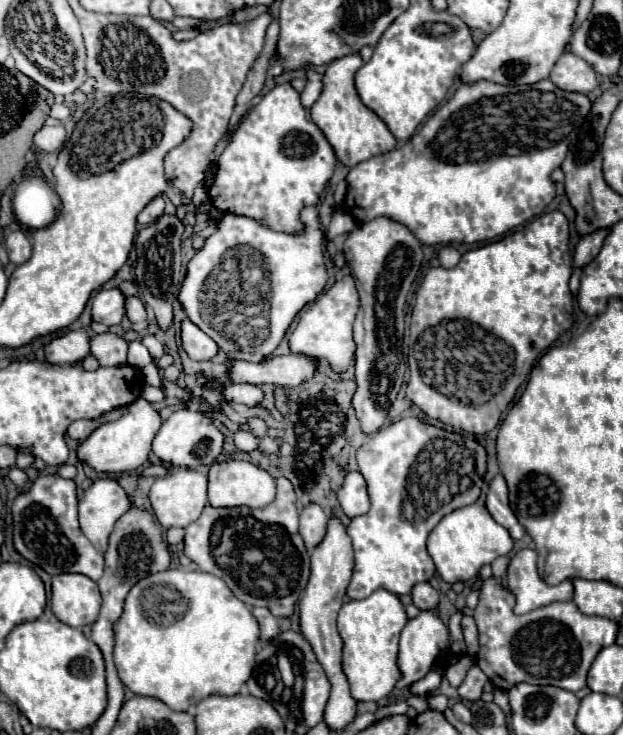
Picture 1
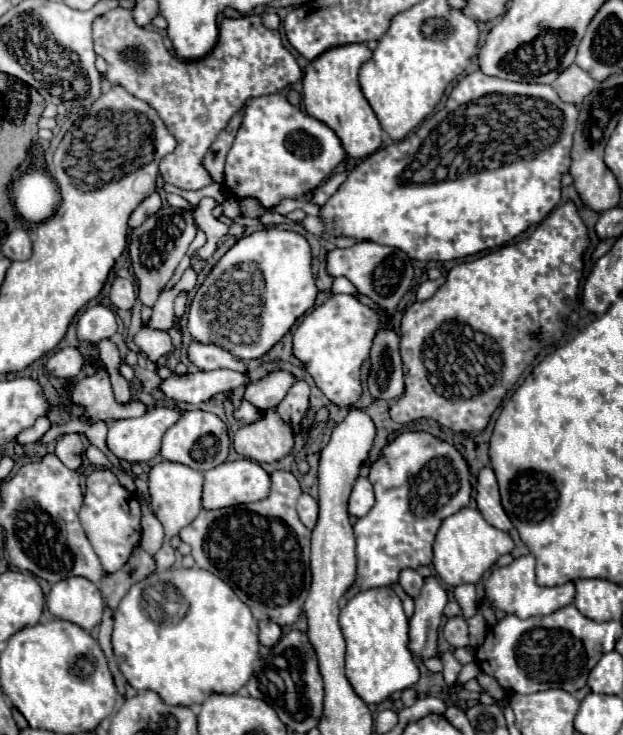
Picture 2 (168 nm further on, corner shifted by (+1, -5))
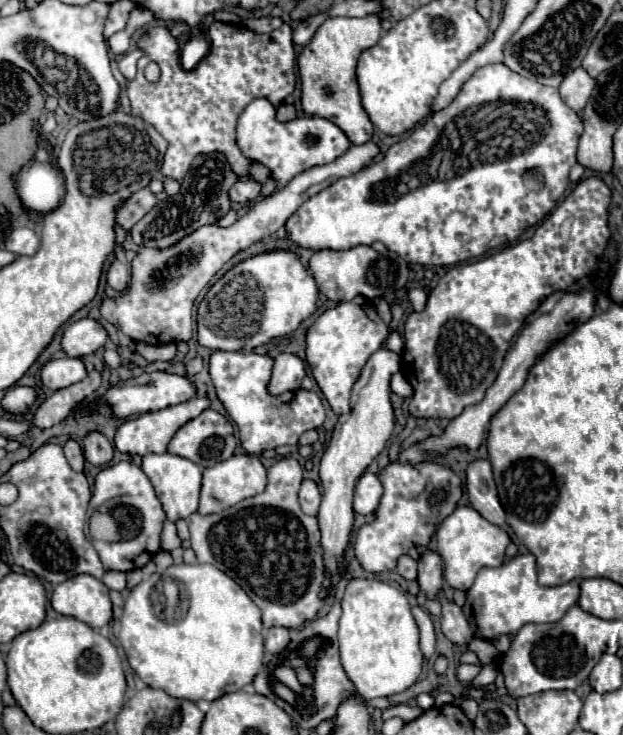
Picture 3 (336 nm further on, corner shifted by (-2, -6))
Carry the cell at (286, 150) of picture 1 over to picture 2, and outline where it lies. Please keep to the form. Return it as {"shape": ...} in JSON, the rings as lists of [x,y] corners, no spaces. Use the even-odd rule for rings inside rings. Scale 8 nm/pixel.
{"shape":[[[268,94],[246,100],[244,120],[228,152],[226,178],[236,178],[234,196],[254,196],[264,206],[274,206],[284,198],[314,190],[344,156],[342,142],[332,128],[292,106],[284,94]]]}

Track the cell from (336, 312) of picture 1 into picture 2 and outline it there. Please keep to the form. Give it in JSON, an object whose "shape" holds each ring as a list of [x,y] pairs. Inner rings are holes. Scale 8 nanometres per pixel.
{"shape":[[[332,294],[322,306],[308,312],[294,332],[294,356],[312,376],[324,396],[340,406],[352,408],[362,394],[360,370],[370,356],[372,340],[382,326],[380,312],[350,294]]]}

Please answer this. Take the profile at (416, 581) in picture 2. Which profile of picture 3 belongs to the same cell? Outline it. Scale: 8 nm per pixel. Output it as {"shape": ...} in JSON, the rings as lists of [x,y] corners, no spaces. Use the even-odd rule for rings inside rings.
{"shape":[[[403,555],[397,563],[397,573],[407,581],[415,581],[417,579],[417,561],[411,559],[409,555]]]}

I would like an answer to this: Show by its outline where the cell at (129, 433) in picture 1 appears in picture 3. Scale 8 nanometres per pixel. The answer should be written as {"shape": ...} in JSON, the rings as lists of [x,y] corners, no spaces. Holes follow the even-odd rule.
{"shape":[[[197,395],[185,403],[173,405],[173,407],[165,407],[161,411],[151,411],[151,413],[143,413],[137,419],[127,419],[115,433],[115,447],[121,453],[127,455],[139,455],[145,457],[147,453],[165,453],[167,451],[167,443],[171,441],[171,437],[175,435],[175,431],[185,425],[187,421],[195,419],[201,411],[205,411],[209,407],[209,399],[205,395]]]}

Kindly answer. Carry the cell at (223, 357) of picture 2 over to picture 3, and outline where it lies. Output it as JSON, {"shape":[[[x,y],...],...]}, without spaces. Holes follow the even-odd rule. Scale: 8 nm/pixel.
{"shape":[[[213,351],[209,357],[209,375],[217,389],[217,397],[229,417],[237,423],[241,445],[251,455],[259,455],[261,451],[275,449],[279,445],[295,445],[301,433],[317,429],[325,421],[325,407],[313,391],[299,389],[283,393],[281,397],[271,397],[267,393],[271,367],[273,359],[257,353]]]}

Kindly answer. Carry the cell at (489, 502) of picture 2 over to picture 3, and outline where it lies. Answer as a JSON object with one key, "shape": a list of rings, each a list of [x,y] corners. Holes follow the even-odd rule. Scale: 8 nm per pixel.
{"shape":[[[479,459],[467,467],[467,495],[473,509],[479,511],[489,523],[499,527],[505,525],[505,511],[497,497],[489,461]]]}

